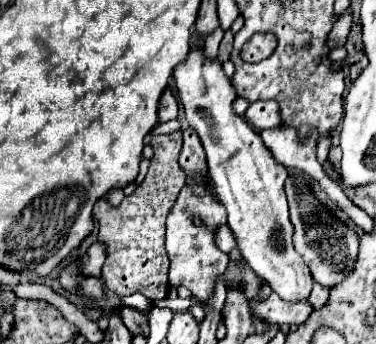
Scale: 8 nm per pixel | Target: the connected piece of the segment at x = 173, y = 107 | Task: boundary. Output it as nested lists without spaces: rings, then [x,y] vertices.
[[[166,89],[166,93],[160,97],[158,115],[160,115],[160,123],[170,121],[170,119],[176,119],[176,115],[178,115],[178,101],[176,101],[176,97],[170,93],[170,89]]]

